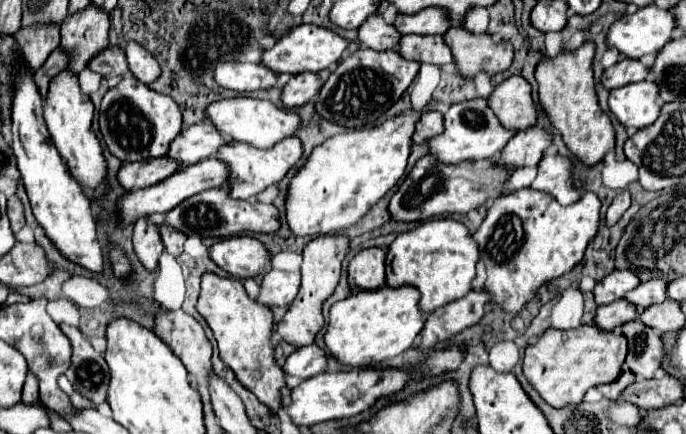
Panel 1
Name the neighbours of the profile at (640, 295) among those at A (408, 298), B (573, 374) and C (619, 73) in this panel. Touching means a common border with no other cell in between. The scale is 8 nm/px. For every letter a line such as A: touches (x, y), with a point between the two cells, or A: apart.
A: apart
B: apart
C: apart

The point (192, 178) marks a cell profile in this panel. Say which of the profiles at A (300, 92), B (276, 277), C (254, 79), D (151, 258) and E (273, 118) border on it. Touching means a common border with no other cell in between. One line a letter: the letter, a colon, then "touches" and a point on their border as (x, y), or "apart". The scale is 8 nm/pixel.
A: apart
B: apart
C: apart
D: touches (140, 217)
E: apart

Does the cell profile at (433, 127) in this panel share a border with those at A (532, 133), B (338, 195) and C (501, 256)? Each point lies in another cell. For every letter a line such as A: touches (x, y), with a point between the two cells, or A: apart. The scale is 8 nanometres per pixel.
A: apart
B: touches (420, 120)
C: apart

